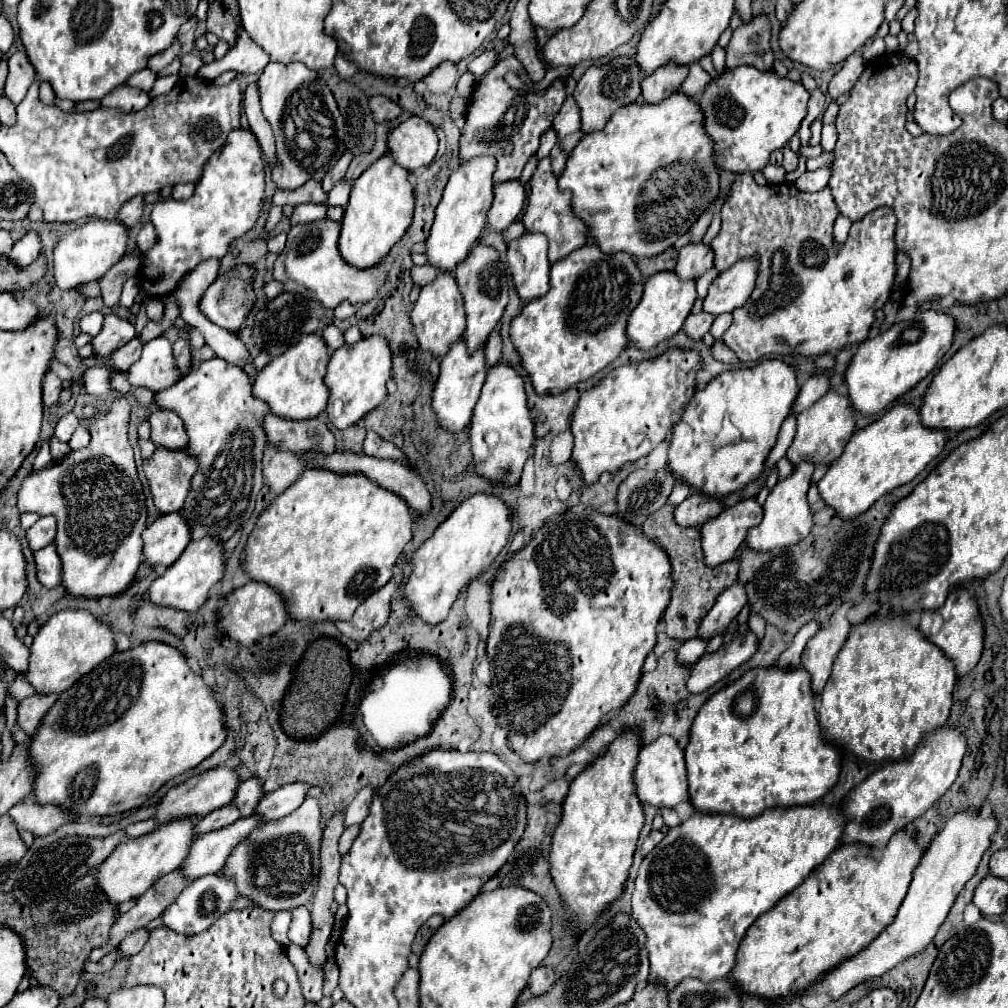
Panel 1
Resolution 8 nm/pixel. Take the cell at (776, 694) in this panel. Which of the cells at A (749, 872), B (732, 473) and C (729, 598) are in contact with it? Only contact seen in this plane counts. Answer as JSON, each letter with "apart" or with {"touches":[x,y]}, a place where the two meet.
{"A":{"touches":[756,814]},"B":"apart","C":"apart"}

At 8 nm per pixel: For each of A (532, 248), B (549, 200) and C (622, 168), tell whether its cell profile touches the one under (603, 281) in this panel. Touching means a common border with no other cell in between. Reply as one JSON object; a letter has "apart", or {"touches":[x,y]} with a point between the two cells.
{"A":{"touches":[547,291]},"B":{"touches":[570,252]},"C":{"touches":[612,252]}}

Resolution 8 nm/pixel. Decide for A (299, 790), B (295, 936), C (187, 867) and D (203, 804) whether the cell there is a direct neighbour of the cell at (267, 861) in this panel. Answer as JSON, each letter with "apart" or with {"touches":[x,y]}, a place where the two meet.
{"A":{"touches":[288,814]},"B":{"touches":[299,906]},"C":{"touches":[238,844]},"D":"apart"}

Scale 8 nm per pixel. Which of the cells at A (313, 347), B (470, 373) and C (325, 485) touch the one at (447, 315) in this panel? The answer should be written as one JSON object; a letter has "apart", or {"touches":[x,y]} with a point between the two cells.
{"A":"apart","B":{"touches":[450,346]},"C":"apart"}

